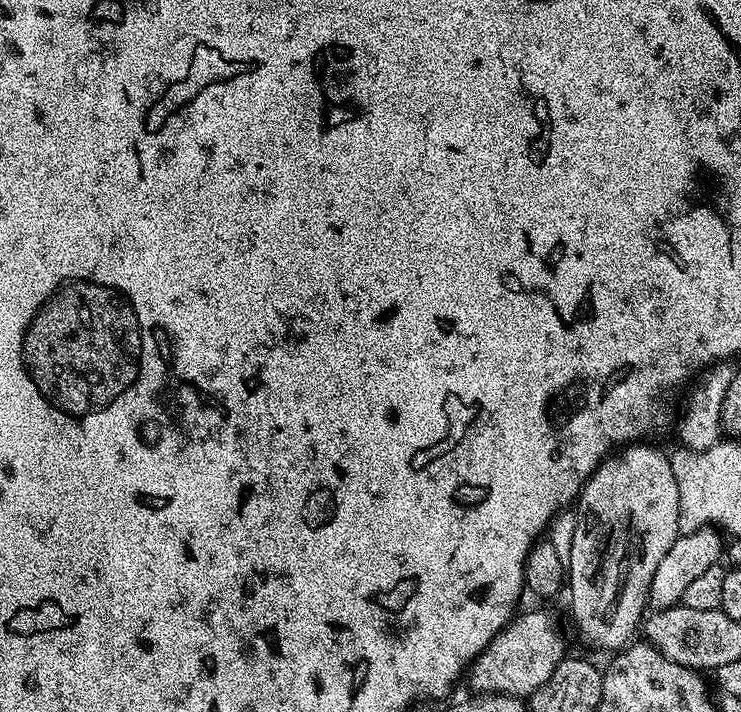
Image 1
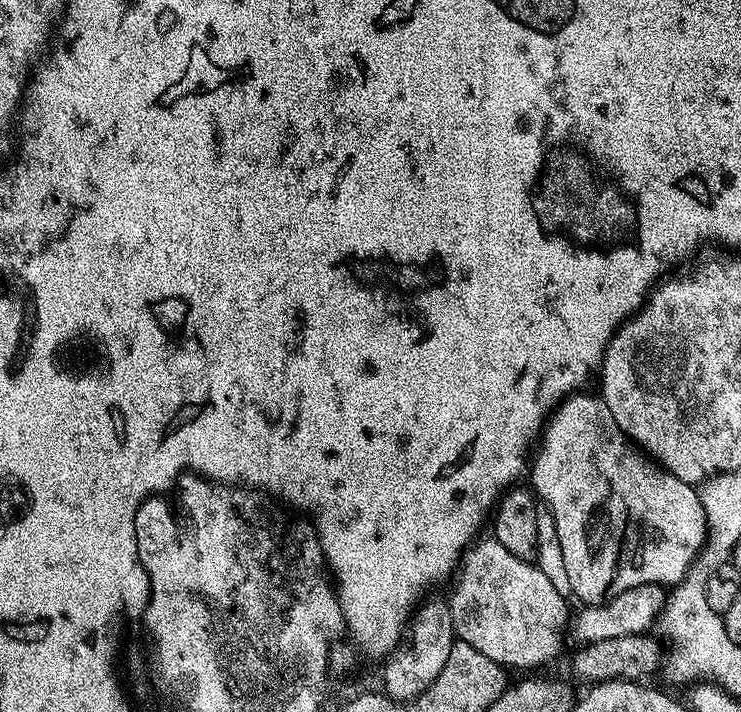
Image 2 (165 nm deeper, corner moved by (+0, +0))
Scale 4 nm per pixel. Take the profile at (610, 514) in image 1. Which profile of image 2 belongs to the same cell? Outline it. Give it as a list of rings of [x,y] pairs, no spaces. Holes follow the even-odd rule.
[[[573,394],[569,396],[552,413],[542,433],[542,439],[535,449],[534,459],[530,464],[530,477],[532,476],[530,488],[542,501],[543,507],[550,513],[556,525],[558,546],[562,546],[562,559],[566,562],[566,574],[570,578],[570,593],[573,597],[577,596],[581,600],[579,602],[581,605],[599,606],[618,598],[618,594],[626,594],[626,590],[634,590],[636,586],[642,586],[643,584],[676,586],[689,575],[687,572],[691,570],[696,555],[703,548],[706,548],[708,523],[706,522],[706,510],[702,510],[699,491],[693,485],[682,482],[682,478],[674,478],[674,474],[667,472],[655,460],[649,458],[641,449],[637,448],[624,435],[623,430],[618,426],[618,422],[614,422],[614,414],[610,414],[610,406],[606,406],[603,398],[596,394],[593,394],[593,396],[584,395]]]

